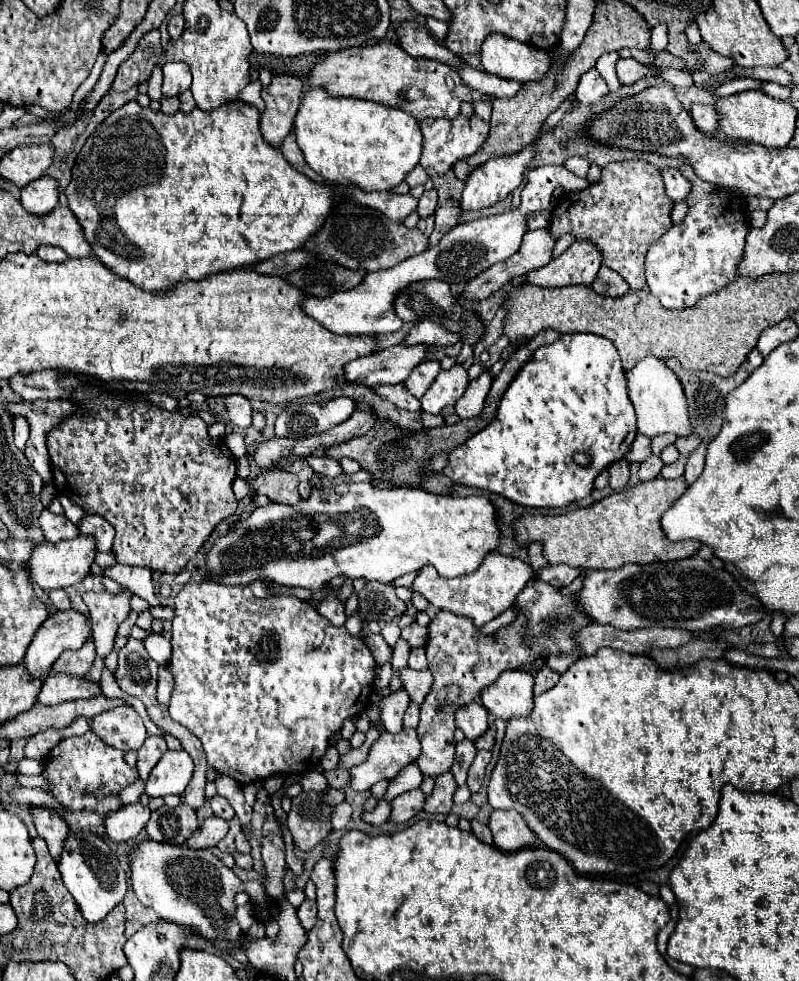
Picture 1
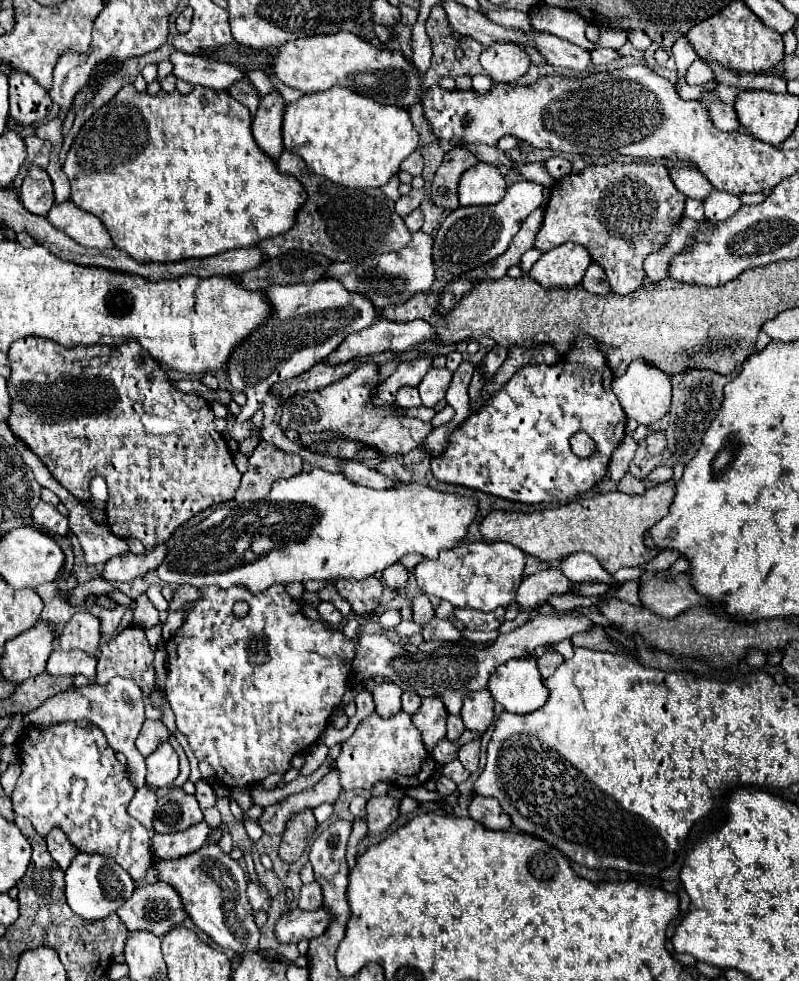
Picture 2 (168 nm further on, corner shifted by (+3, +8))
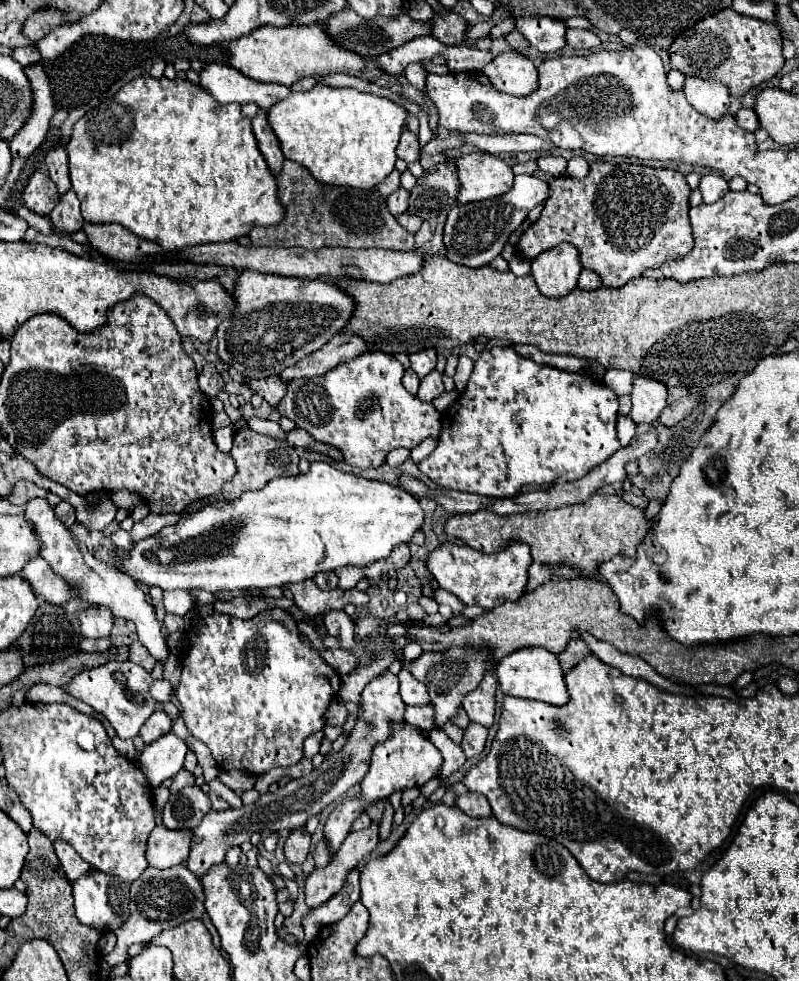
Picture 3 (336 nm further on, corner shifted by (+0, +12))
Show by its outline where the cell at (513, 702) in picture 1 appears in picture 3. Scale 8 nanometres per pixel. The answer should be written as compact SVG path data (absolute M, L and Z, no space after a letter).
M520 648L506 658L502 658L496 666L496 678L506 696L514 698L526 698L526 700L540 700L548 704L562 706L568 702L566 684L564 684L564 672L560 670L558 656L542 650L542 648Z

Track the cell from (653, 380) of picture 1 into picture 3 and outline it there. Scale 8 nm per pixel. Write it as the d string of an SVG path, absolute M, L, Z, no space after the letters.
M634 374L630 396L632 396L630 418L638 424L654 422L654 420L658 420L660 412L668 404L666 402L668 400L668 386L658 380Z

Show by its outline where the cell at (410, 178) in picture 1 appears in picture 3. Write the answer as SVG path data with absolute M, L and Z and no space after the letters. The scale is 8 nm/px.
M406 130L406 134L402 134L400 138L400 144L398 144L398 150L396 150L396 156L408 164L412 162L420 162L420 144L418 144L418 138Z

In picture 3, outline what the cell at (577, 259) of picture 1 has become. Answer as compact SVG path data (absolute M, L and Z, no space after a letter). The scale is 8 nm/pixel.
M562 242L532 260L532 276L544 296L566 296L576 288L580 272L582 262L578 248L574 250L568 242Z

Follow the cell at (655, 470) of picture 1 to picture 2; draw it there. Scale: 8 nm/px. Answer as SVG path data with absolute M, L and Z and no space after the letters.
M663 430L651 432L645 442L647 442L649 454L661 454L661 452L665 450L665 446L667 446L667 442L665 442L665 432L663 432Z

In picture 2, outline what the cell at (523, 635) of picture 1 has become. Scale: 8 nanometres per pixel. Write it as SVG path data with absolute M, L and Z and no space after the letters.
M423 698L423 704L417 714L411 716L411 722L423 734L423 742L429 752L437 746L439 740L445 738L445 720L447 710L439 698Z

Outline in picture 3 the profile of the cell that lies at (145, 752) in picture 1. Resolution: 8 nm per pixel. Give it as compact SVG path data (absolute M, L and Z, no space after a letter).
M156 710L156 712L144 722L144 726L140 728L140 736L142 736L144 744L150 744L150 742L158 740L160 736L168 734L168 732L170 732L170 724L172 724L170 716L168 716L164 710Z

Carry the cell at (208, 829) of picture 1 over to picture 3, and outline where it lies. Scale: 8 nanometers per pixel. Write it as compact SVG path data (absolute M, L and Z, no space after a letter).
M156 826L148 838L148 864L154 868L172 868L186 862L192 836L194 834L190 830L168 830L164 826Z

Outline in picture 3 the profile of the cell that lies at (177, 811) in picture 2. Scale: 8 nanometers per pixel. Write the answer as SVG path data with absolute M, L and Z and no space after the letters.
M194 784L182 788L178 794L170 794L162 810L162 820L170 830L194 830L206 812L210 812L210 800Z

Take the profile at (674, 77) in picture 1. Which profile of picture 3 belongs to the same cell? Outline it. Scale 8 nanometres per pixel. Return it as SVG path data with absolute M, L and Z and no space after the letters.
M690 76L684 82L684 94L696 110L708 114L710 118L720 118L728 110L728 88L718 80L702 80L700 76Z

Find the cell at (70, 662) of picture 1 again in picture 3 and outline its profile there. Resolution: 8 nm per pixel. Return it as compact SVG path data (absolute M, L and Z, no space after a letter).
M106 606L86 608L80 612L80 634L84 638L108 638L112 630L112 612Z

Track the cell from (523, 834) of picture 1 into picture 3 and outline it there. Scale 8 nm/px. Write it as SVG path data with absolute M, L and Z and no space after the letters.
M468 792L464 796L458 796L456 806L466 812L468 816L492 816L492 808L490 802L484 794L476 794L476 792Z

